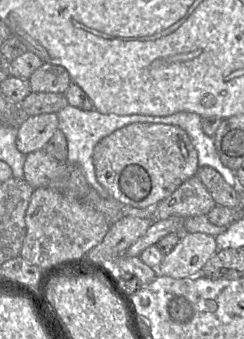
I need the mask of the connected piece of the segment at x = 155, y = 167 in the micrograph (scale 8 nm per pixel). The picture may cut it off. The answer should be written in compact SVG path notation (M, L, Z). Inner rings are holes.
M131 123L102 138L94 147L93 164L101 186L117 201L146 209L172 194L184 181L196 175L198 154L185 130L163 123Z

